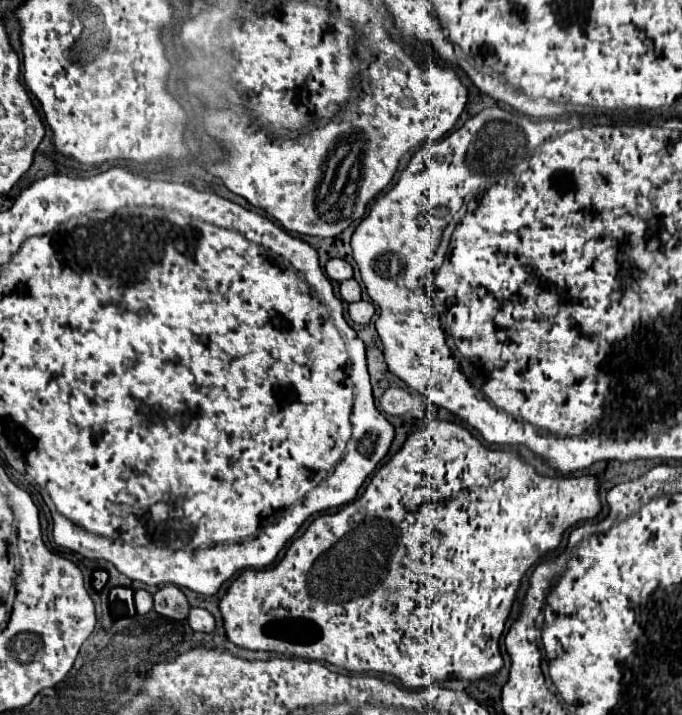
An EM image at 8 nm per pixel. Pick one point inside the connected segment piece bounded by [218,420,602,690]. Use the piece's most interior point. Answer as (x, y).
(416, 579)

